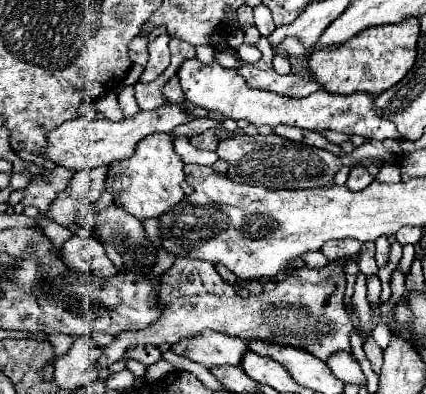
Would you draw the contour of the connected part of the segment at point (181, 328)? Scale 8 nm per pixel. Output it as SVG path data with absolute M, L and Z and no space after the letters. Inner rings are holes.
M359 255L337 259L321 269L307 266L295 269L293 275L279 281L273 291L247 297L241 297L229 283L225 283L215 271L213 263L177 257L173 267L161 277L165 281L159 291L161 317L145 329L119 333L115 343L103 347L99 365L109 367L111 363L123 359L125 351L131 345L175 345L177 341L197 337L197 333L205 329L239 339L267 339L303 347L321 361L325 361L331 353L339 349L349 351L349 333L355 327L343 305L345 263L357 261L357 257Z

